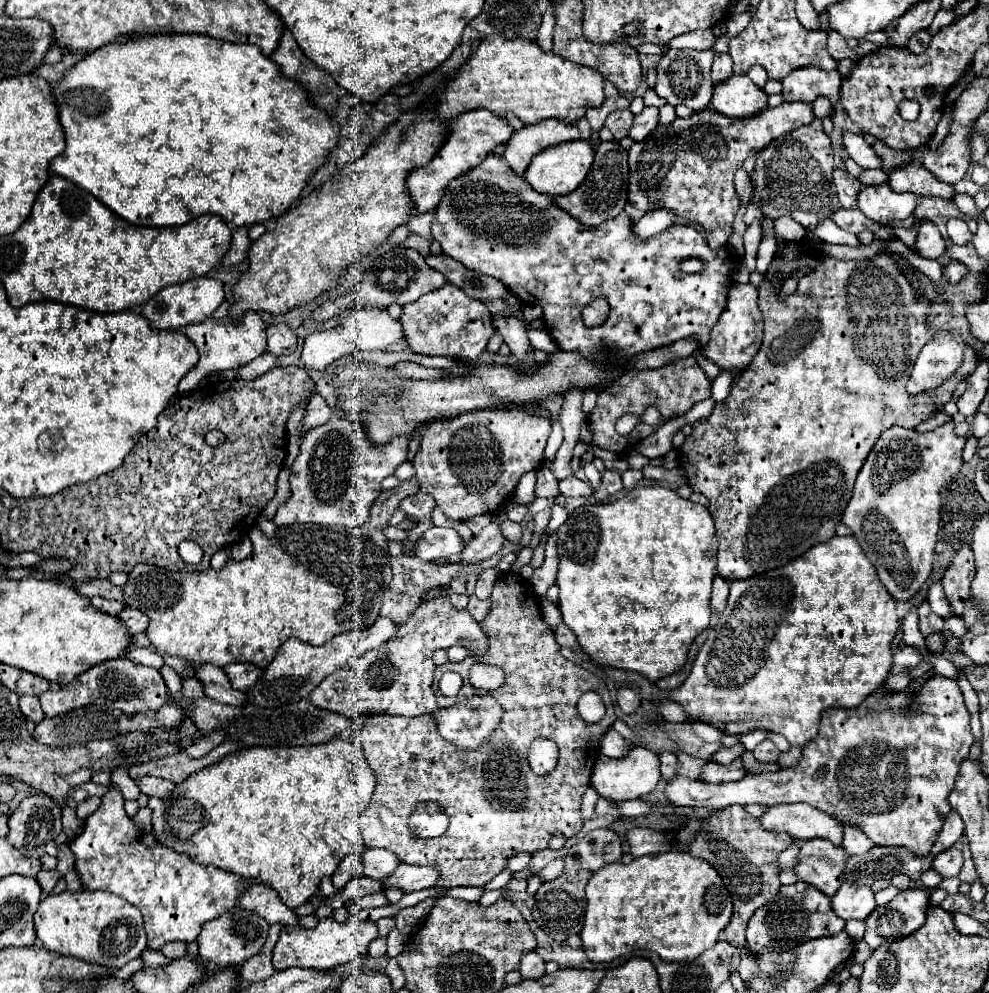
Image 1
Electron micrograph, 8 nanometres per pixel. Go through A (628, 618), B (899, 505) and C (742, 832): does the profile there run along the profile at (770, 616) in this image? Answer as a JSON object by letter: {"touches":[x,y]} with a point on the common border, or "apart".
{"A":{"touches":[631,672]},"B":{"touches":[874,567]},"C":"apart"}

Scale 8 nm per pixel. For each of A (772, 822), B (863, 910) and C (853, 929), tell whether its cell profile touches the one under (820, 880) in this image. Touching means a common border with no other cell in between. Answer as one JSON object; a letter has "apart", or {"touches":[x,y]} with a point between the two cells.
{"A":{"touches":[822,838]},"B":{"touches":[837,889]},"C":"apart"}

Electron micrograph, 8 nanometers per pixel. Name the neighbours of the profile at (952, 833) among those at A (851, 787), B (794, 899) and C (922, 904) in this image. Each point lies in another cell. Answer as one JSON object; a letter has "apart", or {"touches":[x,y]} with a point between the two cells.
{"A":{"touches":[939,831]},"B":"apart","C":"apart"}

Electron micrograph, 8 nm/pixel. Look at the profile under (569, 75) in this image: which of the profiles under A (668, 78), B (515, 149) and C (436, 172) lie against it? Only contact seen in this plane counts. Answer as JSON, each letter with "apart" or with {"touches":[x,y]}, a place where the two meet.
{"A":"apart","B":{"touches":[551,118]},"C":{"touches":[474,110]}}

